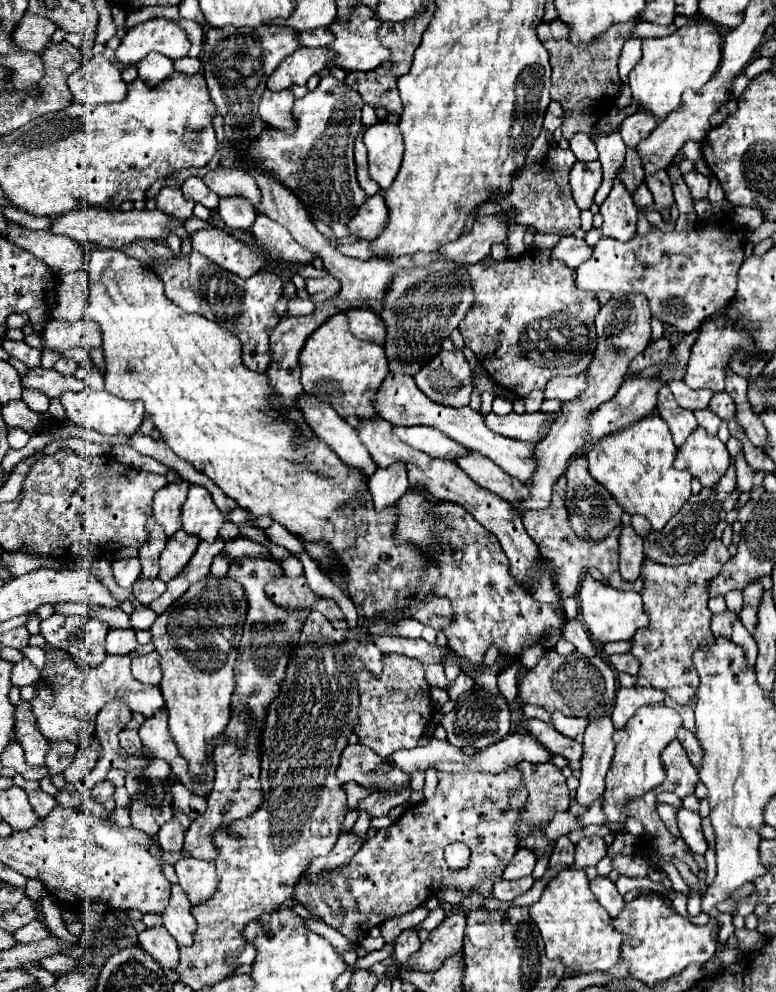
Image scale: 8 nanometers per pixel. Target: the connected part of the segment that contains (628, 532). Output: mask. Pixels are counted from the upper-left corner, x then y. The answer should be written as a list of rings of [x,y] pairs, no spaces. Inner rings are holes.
[[[622,525],[620,537],[620,575],[624,581],[636,581],[640,575],[640,563],[644,559],[644,541],[636,535],[632,525]]]

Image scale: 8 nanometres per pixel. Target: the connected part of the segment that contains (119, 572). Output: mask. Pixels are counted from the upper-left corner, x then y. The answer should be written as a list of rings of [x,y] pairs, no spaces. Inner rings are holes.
[[[136,557],[114,561],[112,563],[112,573],[114,573],[114,579],[120,587],[130,589],[136,583],[136,579],[140,577],[140,563],[138,563]]]

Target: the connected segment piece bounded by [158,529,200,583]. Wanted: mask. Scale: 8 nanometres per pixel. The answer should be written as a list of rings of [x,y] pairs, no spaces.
[[[182,529],[176,531],[176,535],[172,535],[172,539],[168,539],[162,555],[160,555],[160,579],[162,581],[170,581],[174,579],[190,561],[190,557],[196,553],[200,539],[196,535],[188,535]]]

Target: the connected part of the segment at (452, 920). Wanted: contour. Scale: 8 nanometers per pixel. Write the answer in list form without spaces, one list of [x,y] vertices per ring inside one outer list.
[[[464,915],[446,917],[434,931],[430,931],[430,937],[422,943],[416,957],[412,957],[410,967],[418,971],[440,969],[444,959],[456,955],[462,949],[464,927],[466,927]]]

